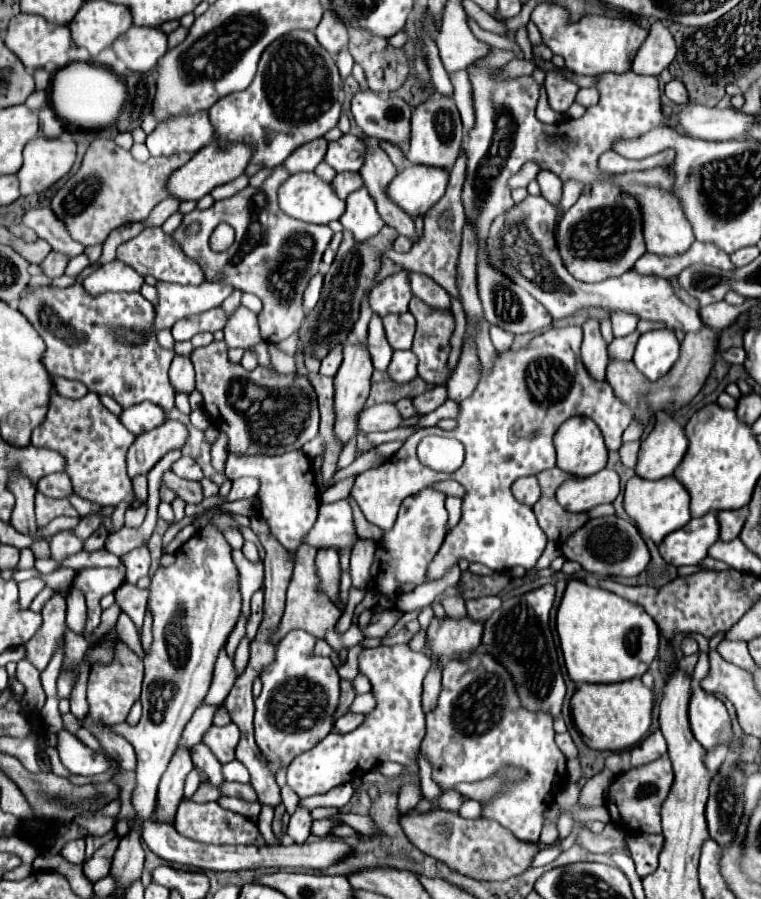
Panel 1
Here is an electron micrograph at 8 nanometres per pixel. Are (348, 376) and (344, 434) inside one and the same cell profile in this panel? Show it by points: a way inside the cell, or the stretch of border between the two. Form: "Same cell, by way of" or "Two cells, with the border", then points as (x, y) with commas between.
Same cell, by way of (347, 423)

